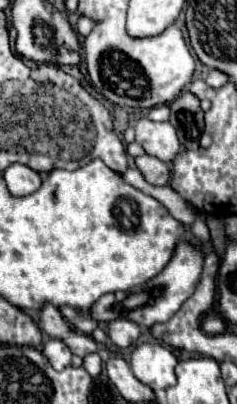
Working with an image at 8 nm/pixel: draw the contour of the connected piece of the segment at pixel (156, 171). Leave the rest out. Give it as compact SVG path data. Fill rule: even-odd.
M144 154L144 156L136 158L136 166L144 174L144 178L154 186L166 186L170 180L170 168L154 156Z

